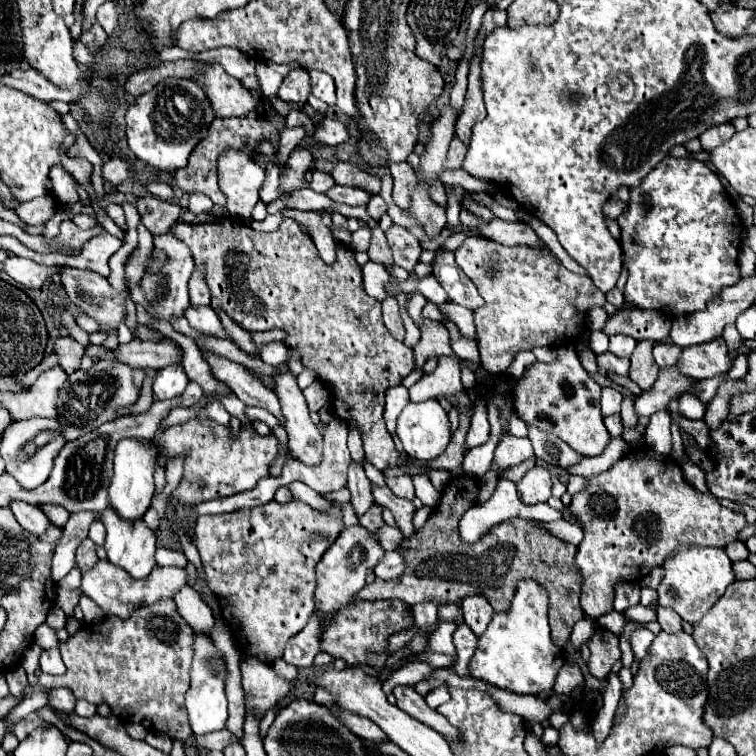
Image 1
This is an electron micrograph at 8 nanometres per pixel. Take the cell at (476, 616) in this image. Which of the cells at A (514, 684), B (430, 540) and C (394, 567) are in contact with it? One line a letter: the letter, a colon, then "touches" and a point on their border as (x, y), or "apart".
A: touches (487, 626)
B: touches (483, 597)
C: apart

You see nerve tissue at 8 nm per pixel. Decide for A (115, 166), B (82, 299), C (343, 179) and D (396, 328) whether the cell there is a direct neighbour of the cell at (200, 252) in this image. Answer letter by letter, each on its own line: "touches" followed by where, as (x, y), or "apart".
A: apart
B: apart
C: apart
D: touches (387, 327)

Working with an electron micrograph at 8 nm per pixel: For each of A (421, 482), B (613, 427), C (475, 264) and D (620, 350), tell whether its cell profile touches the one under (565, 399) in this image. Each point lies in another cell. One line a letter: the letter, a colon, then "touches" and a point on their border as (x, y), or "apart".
A: apart
B: touches (605, 428)
C: touches (563, 344)
D: apart

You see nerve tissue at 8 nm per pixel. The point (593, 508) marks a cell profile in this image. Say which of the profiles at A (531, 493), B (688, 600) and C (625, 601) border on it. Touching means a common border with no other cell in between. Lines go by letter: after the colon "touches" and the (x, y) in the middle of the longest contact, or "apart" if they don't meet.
A: apart
B: touches (692, 545)
C: touches (614, 590)

